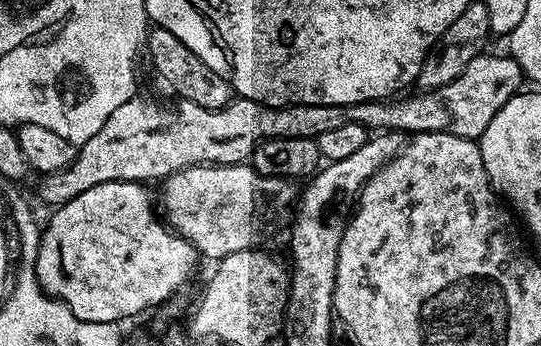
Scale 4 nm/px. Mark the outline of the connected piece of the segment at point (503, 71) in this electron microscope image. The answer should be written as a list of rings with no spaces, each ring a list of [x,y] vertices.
[[[485,52],[479,54],[474,60],[470,60],[470,64],[466,64],[466,68],[462,68],[462,72],[454,80],[450,80],[450,84],[446,84],[442,88],[434,88],[433,90],[426,90],[423,92],[415,92],[416,94],[409,93],[407,96],[397,97],[395,100],[381,100],[378,102],[363,102],[362,104],[350,104],[349,106],[327,106],[326,104],[306,104],[305,106],[263,106],[260,102],[255,102],[249,98],[242,98],[239,96],[233,97],[230,104],[226,104],[226,108],[218,108],[217,110],[211,110],[210,108],[198,108],[198,104],[190,104],[183,100],[173,101],[173,106],[167,106],[164,102],[155,102],[152,98],[140,98],[141,96],[134,96],[130,100],[126,100],[126,104],[119,105],[118,108],[114,108],[114,112],[110,113],[106,122],[102,128],[98,129],[98,132],[91,136],[90,140],[86,140],[78,146],[76,151],[75,160],[70,163],[64,170],[59,170],[53,174],[43,175],[39,179],[40,181],[40,198],[48,205],[48,208],[55,208],[66,204],[70,200],[74,200],[74,196],[82,196],[82,192],[86,192],[86,188],[94,188],[94,184],[106,184],[107,182],[138,182],[141,184],[151,183],[151,178],[155,180],[163,180],[172,173],[173,170],[184,170],[188,166],[198,166],[201,164],[215,164],[217,166],[235,166],[237,164],[244,164],[249,161],[254,152],[254,148],[258,143],[263,142],[266,138],[317,138],[322,136],[322,132],[330,132],[334,128],[338,128],[341,124],[347,122],[353,122],[354,124],[362,124],[370,132],[383,132],[386,130],[398,130],[401,132],[415,132],[417,134],[429,134],[431,130],[434,132],[446,132],[447,134],[453,134],[454,136],[462,136],[463,138],[470,138],[473,140],[479,140],[482,136],[482,132],[486,132],[486,124],[490,124],[490,120],[496,113],[509,102],[514,95],[521,89],[520,82],[525,81],[525,76],[520,71],[520,65],[514,61],[507,53],[501,52],[501,54],[491,54],[491,52]]]

